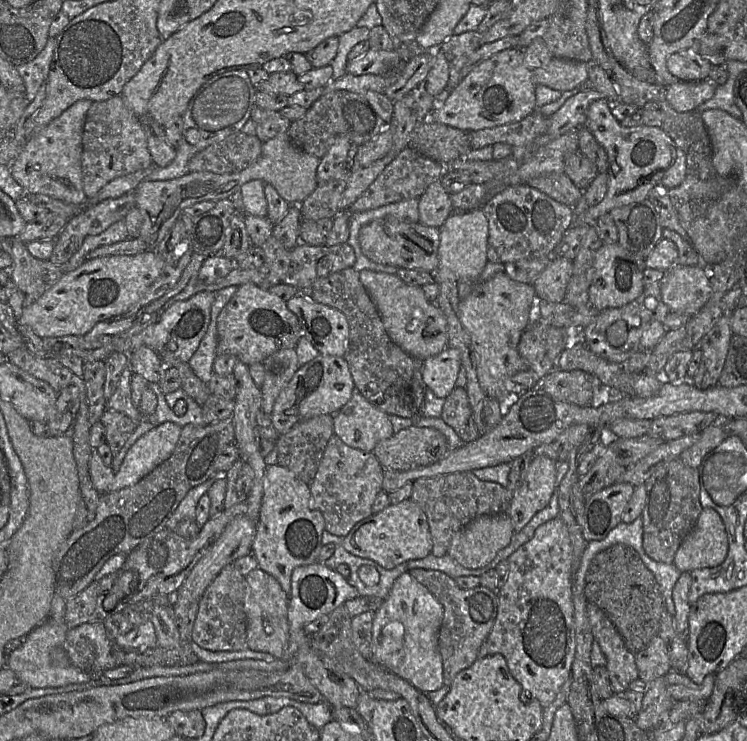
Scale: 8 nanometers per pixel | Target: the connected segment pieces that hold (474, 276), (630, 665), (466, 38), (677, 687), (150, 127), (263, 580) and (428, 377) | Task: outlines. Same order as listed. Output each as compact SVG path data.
M482 208L453 212L439 227L438 268L447 268L457 282L477 282L487 263L489 226Z
M590 602L587 603L586 609L594 640L599 643L607 659L606 668L609 673L612 689L615 694L623 694L628 690L628 686L632 681L637 678L640 679L636 666L636 654L626 647L622 636L602 609Z
M467 31L452 35L440 46L449 66L449 80L447 88L442 93L443 97L447 98L460 83L462 68L469 57L482 45L481 34L477 31Z
M670 671L664 678L668 693L674 701L707 702L714 688L716 674L710 673L706 675L700 684L695 684L688 676L677 671Z
M150 115L138 119L146 135L153 165L166 167L176 157L176 149L167 141L164 127Z
M256 568L247 574L245 581L244 611L247 617L248 649L256 652L266 652L279 659L288 646L287 607L289 596L282 589L279 582L261 568Z
M446 347L439 354L426 358L422 365L426 388L436 397L446 399L456 387L460 367L461 355L455 348Z

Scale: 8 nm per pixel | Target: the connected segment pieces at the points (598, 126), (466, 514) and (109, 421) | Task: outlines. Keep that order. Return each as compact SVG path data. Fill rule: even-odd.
M607 100L592 102L586 112L586 127L607 154L607 192L600 204L589 207L572 225L596 225L599 217L609 214L614 208L647 200L648 194L654 188L669 191L679 186L686 175L686 156L682 149L662 128L640 126L625 128L613 117L611 106Z
M469 471L431 478L420 478L413 482L411 499L421 507L427 517L432 537L431 554L436 557L442 557L447 554L452 536L468 522L482 515L506 512L510 503L510 493L500 484L479 480L471 471Z
M108 408L102 414L100 421L106 428L106 442L114 458L135 431L138 424L124 413Z

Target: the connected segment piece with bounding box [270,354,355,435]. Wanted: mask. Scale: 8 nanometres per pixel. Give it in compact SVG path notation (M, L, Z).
M319 354L299 367L278 395L270 415L273 427L282 435L303 420L322 414L334 416L348 403L354 387L349 367L343 357Z

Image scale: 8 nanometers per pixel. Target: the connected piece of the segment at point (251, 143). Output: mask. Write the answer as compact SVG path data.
M241 131L195 154L188 162L189 172L235 173L248 167L261 154L262 142L256 135Z

